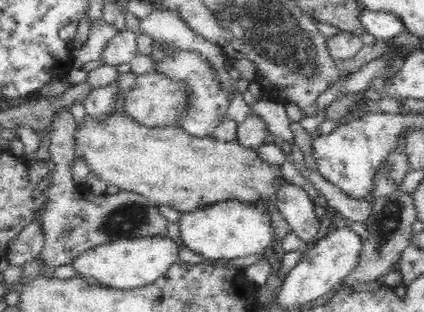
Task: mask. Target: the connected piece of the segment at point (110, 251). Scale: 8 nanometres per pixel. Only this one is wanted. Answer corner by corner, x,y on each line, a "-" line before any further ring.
167,236
119,239
89,249
73,260
72,267
88,281
100,282
102,286
118,289
132,289
150,285
164,277
170,266
180,261
180,251
182,251
182,245
178,245
174,239

